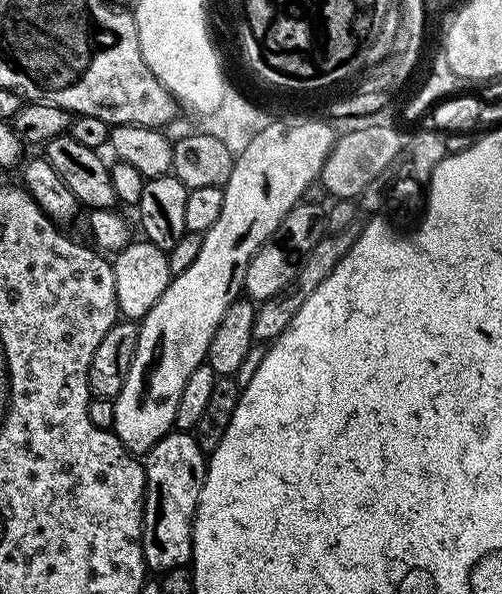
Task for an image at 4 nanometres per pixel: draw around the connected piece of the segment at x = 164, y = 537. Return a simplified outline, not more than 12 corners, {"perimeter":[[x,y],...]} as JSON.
{"perimeter":[[190,432],[147,450],[147,571],[189,567],[207,455]]}

